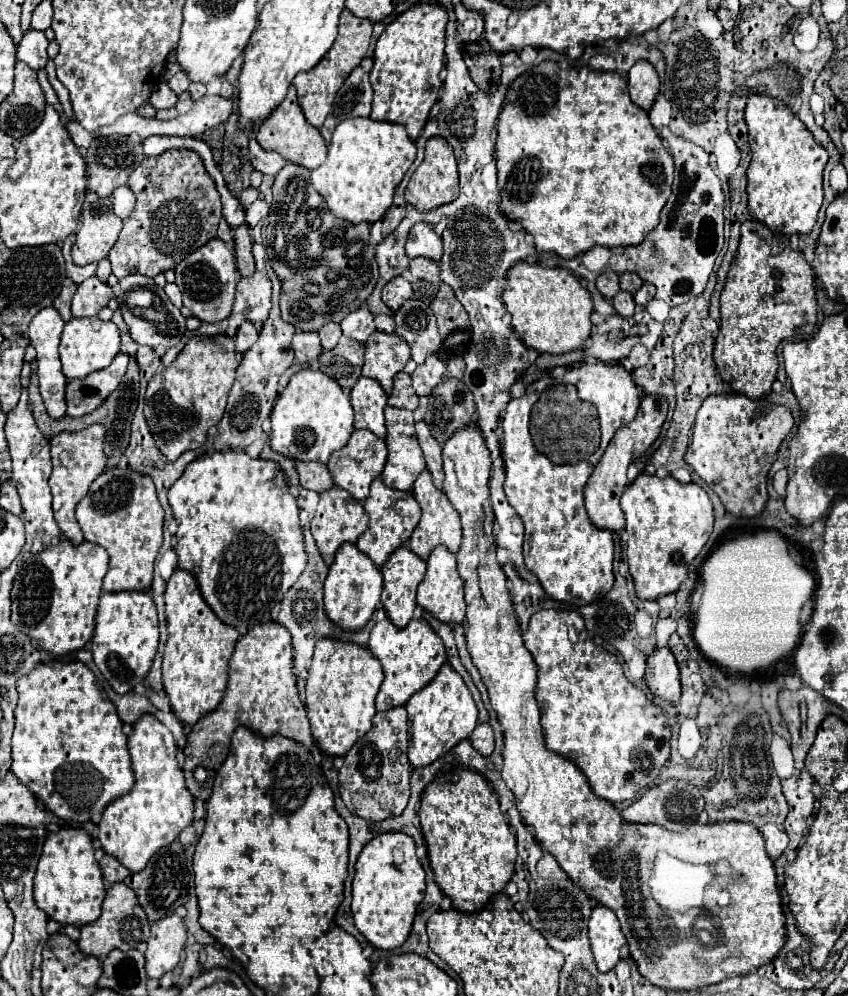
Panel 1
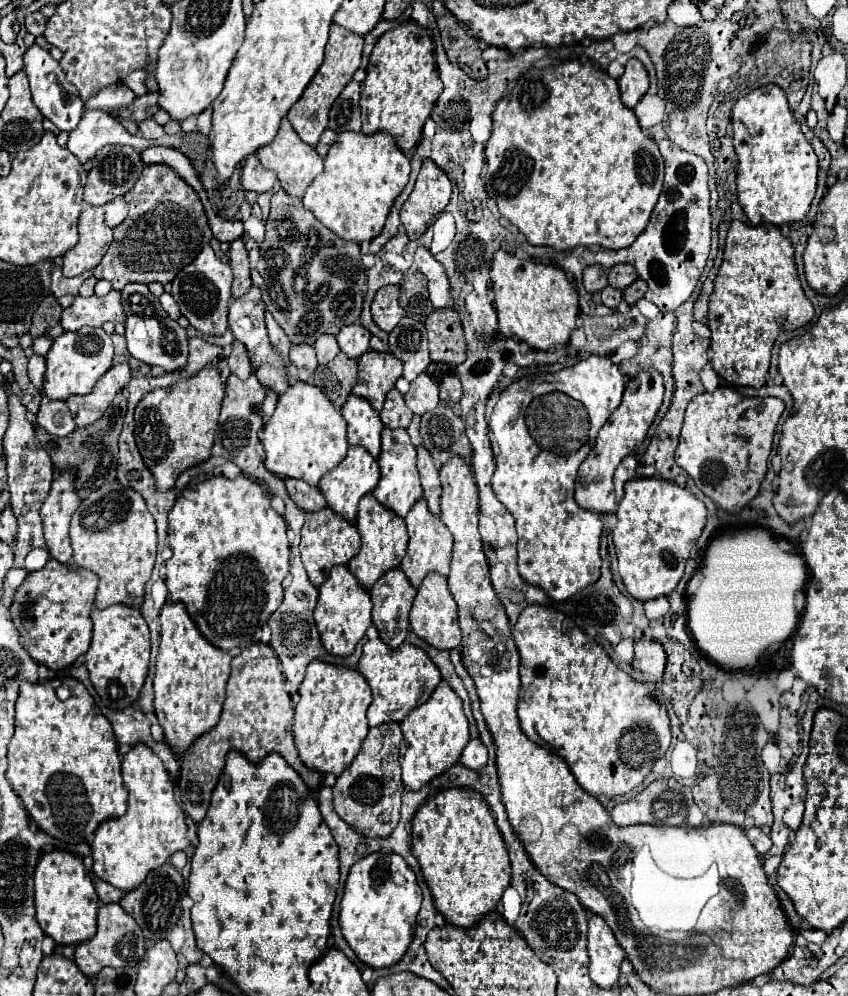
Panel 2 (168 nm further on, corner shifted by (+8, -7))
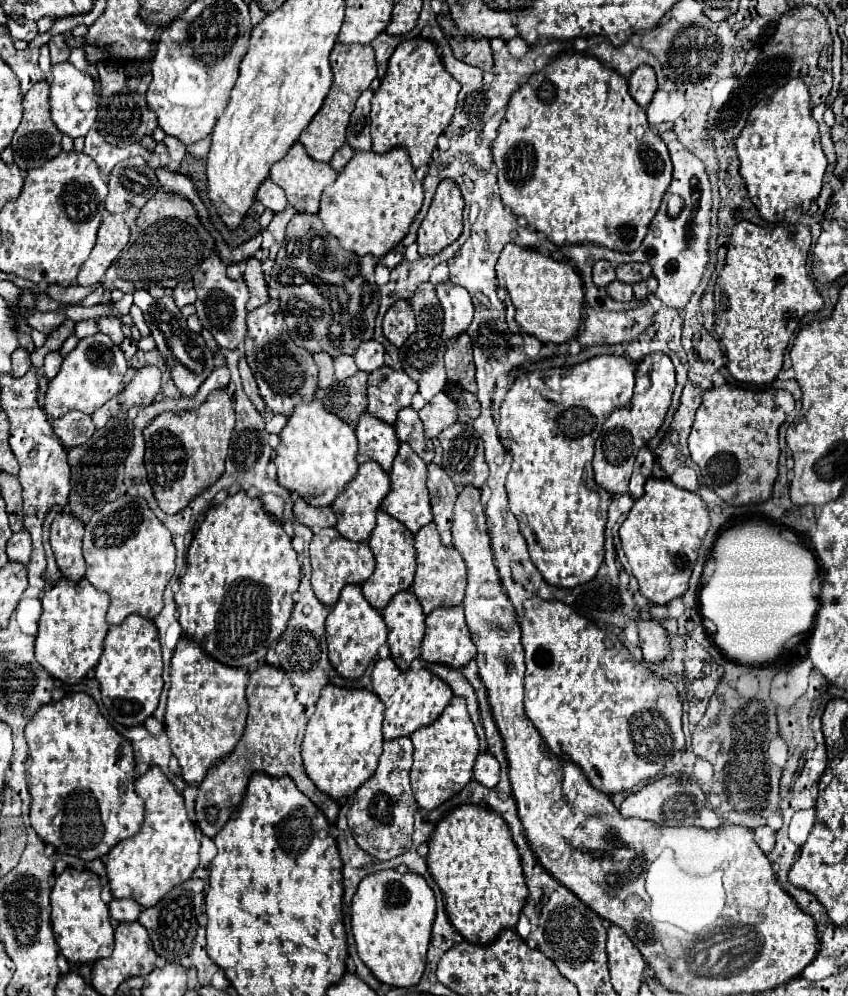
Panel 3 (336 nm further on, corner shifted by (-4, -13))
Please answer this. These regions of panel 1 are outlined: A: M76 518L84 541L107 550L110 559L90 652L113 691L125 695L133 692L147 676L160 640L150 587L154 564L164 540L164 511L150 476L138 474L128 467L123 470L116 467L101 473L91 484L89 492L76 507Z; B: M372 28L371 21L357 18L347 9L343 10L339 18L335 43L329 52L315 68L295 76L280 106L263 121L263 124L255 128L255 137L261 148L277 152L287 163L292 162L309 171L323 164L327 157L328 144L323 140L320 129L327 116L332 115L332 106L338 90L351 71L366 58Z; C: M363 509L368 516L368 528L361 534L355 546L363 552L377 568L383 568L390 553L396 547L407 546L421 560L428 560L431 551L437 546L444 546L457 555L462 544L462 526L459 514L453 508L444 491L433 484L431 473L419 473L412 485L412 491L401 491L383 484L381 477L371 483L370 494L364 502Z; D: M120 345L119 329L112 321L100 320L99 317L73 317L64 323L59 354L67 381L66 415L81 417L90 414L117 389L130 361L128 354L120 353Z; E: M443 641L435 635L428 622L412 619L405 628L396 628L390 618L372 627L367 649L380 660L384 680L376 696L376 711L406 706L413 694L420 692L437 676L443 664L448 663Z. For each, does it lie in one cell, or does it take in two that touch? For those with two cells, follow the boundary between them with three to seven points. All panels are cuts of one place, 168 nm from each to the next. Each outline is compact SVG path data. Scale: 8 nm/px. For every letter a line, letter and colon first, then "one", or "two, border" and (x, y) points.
A: two, border (149, 591), (119, 590), (102, 592)
B: two, border (292, 86), (295, 88), (297, 103), (302, 114), (314, 127), (319, 129)
C: two, border (412, 490), (412, 494), (420, 509), (420, 518), (407, 540), (407, 545)
D: two, border (120, 353), (105, 367), (93, 371), (84, 378), (69, 379), (67, 381)
E: one

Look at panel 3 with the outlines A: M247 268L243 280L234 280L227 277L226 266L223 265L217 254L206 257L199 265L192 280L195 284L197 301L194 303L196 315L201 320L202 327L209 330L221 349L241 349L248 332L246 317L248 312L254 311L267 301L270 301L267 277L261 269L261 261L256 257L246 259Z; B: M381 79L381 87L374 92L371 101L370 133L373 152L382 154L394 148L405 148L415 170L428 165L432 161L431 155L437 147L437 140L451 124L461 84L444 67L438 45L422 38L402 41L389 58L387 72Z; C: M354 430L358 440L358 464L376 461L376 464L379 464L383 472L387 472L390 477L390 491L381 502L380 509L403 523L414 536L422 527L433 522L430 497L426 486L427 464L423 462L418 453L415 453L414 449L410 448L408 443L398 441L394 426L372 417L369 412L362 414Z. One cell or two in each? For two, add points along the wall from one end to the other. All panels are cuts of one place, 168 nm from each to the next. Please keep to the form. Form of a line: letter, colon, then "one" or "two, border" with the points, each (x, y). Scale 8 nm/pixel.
A: two, border (244, 279), (249, 294), (245, 303), (247, 312)
B: one
C: two, border (402, 443), (398, 447), (392, 461), (389, 474)

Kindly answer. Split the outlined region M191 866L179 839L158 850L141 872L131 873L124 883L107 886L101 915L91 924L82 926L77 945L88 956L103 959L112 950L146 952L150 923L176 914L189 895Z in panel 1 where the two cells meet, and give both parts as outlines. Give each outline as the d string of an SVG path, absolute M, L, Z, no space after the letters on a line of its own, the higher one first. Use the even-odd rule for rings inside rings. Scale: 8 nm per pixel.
M179 839L158 850L141 872L131 873L124 884L135 892L139 906L143 908L149 923L162 920L166 916L176 914L177 908L186 903L189 895L191 866L185 855L184 846Z
M115 883L107 886L101 915L91 924L81 927L77 945L83 954L103 959L115 949L121 951L139 950L144 953L149 938L150 923L143 908L139 906L135 892L124 883Z

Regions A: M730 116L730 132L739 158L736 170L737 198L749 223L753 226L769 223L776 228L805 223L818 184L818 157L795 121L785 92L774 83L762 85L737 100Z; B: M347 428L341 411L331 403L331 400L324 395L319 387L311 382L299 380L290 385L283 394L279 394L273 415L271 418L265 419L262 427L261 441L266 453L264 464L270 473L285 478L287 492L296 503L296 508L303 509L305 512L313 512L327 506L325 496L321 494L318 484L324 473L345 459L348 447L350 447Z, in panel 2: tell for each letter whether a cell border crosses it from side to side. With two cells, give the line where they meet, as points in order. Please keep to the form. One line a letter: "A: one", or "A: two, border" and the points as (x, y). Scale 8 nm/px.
A: one
B: two, border (285, 478), (302, 478), (309, 484), (317, 486)

